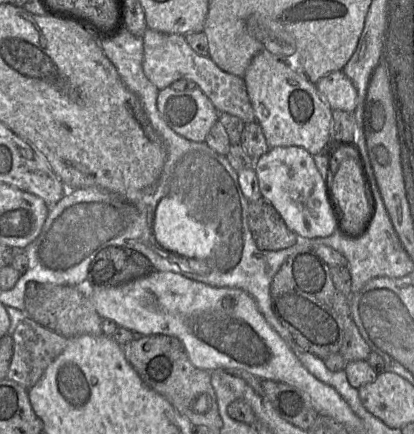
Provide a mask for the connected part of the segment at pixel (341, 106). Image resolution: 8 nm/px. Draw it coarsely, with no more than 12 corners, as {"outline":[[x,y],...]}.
{"outline":[[342,70],[315,86],[332,110],[354,112],[357,90]]}

